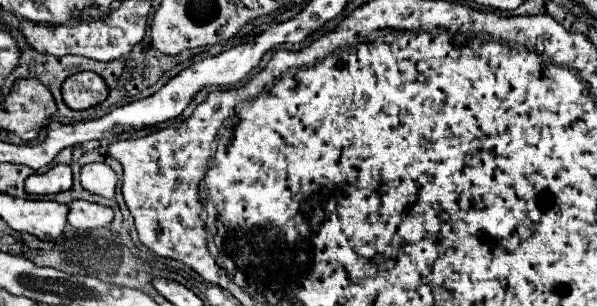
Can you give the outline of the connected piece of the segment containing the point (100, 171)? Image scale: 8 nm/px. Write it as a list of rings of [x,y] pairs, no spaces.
[[[93,162],[93,164],[87,164],[81,168],[81,184],[91,194],[97,194],[103,198],[113,198],[115,186],[117,186],[117,174],[109,164]]]

